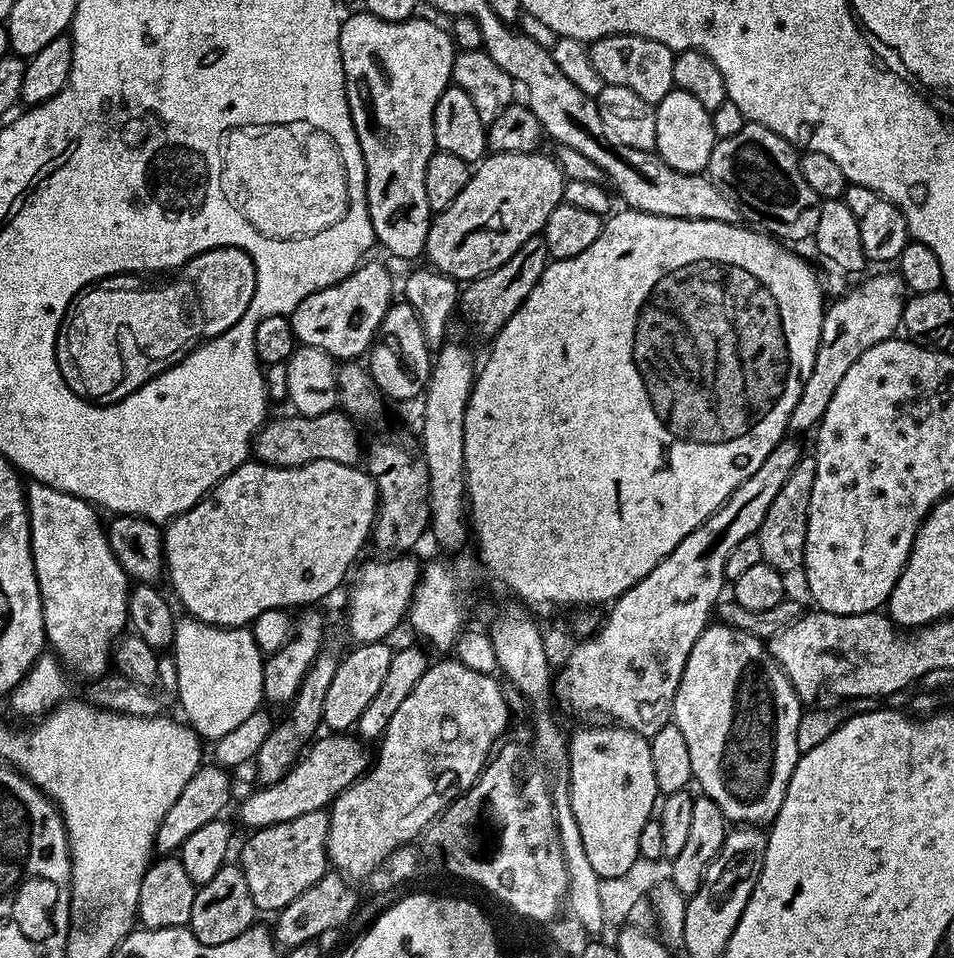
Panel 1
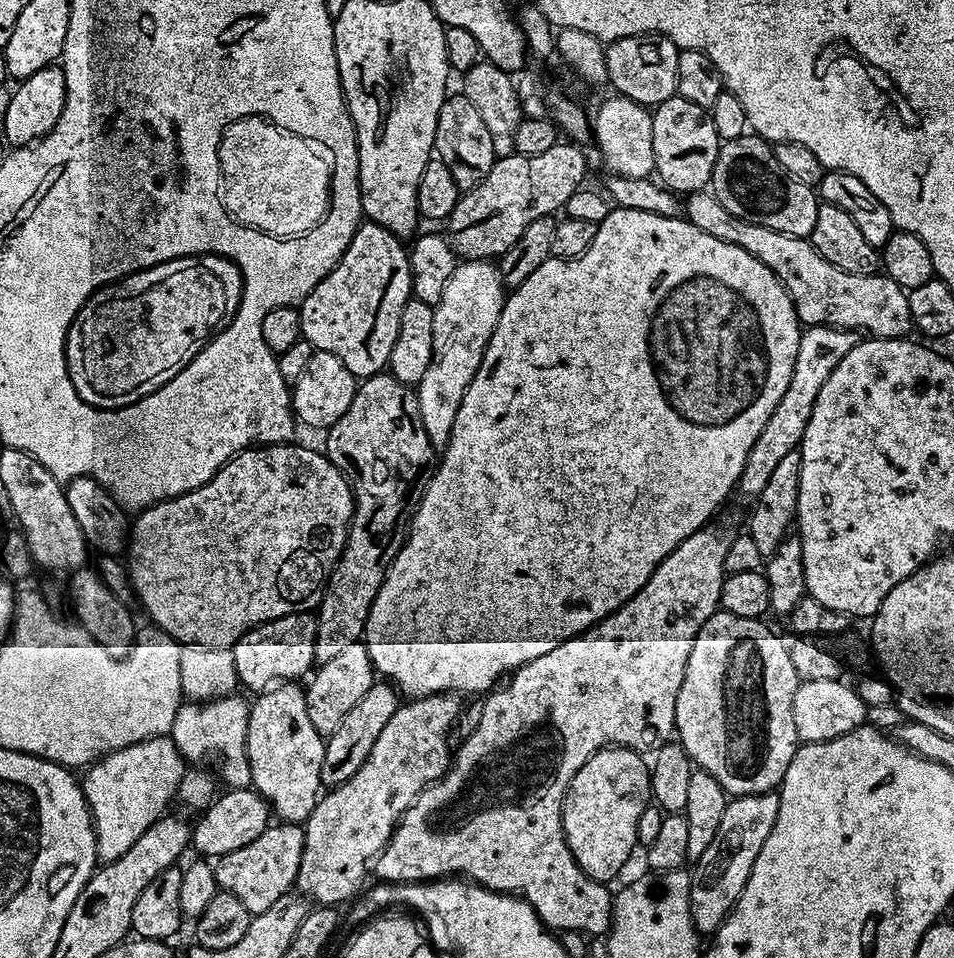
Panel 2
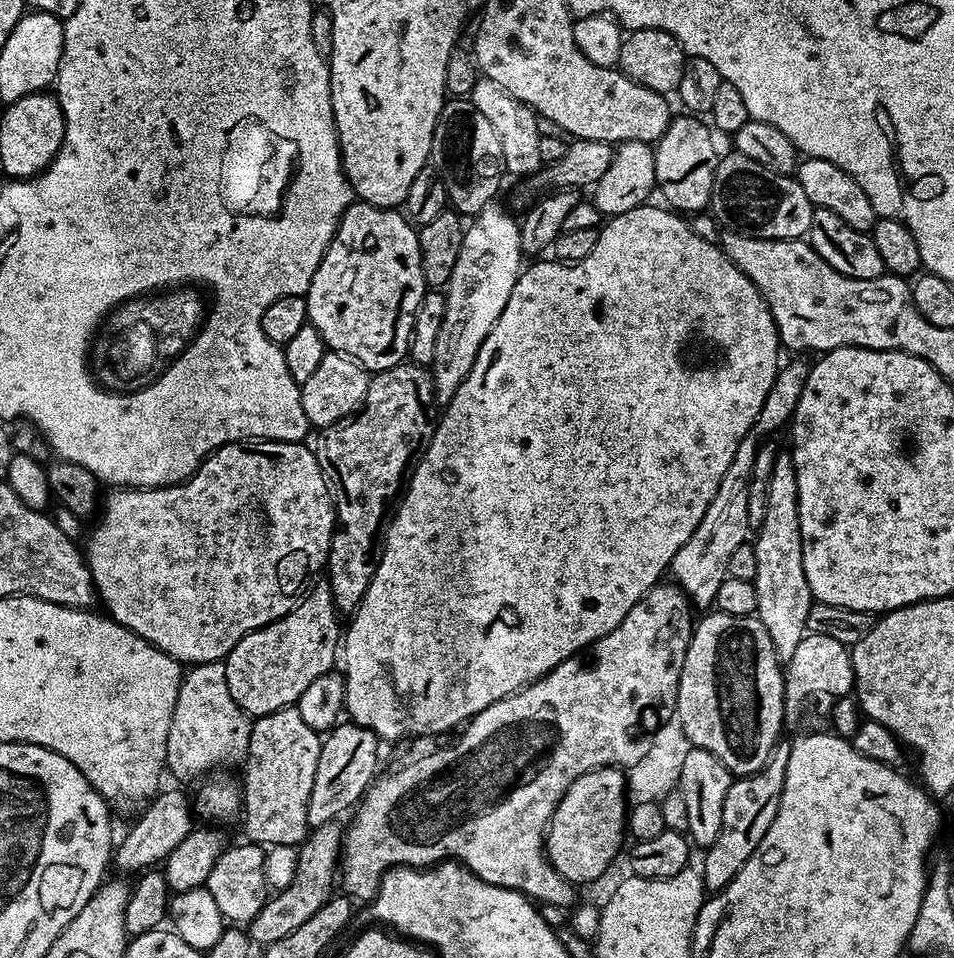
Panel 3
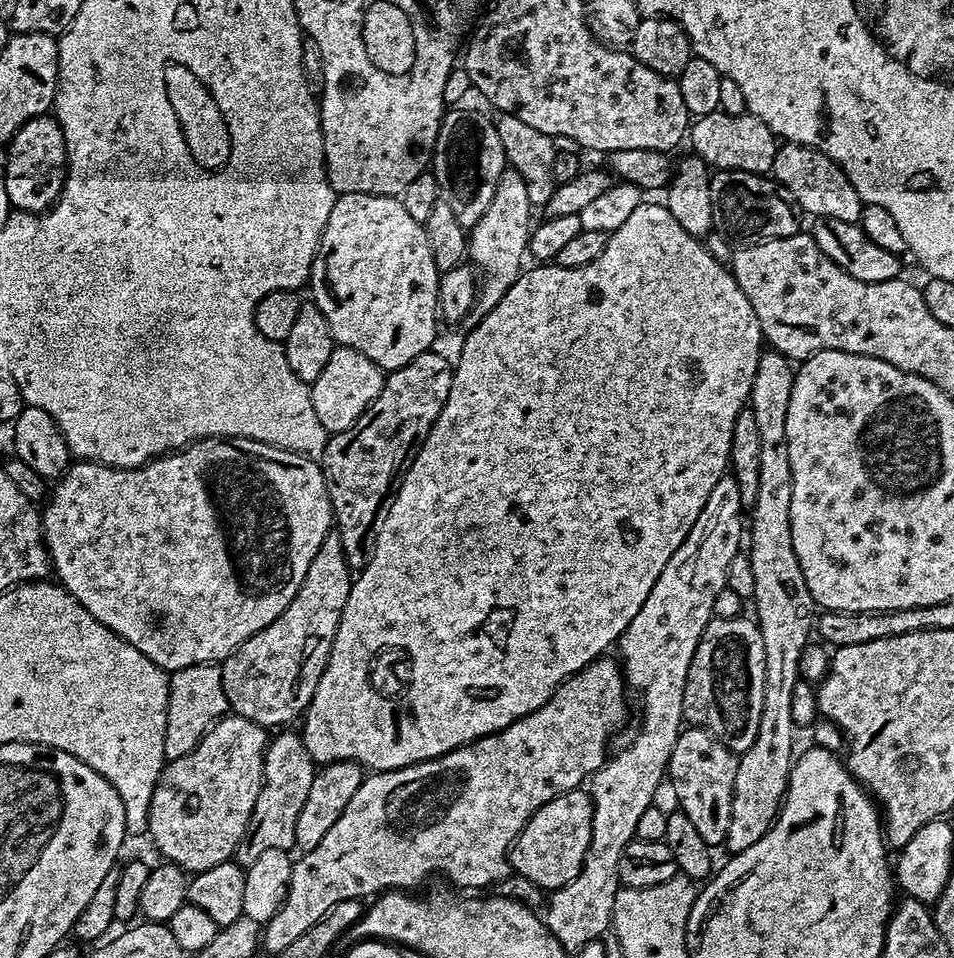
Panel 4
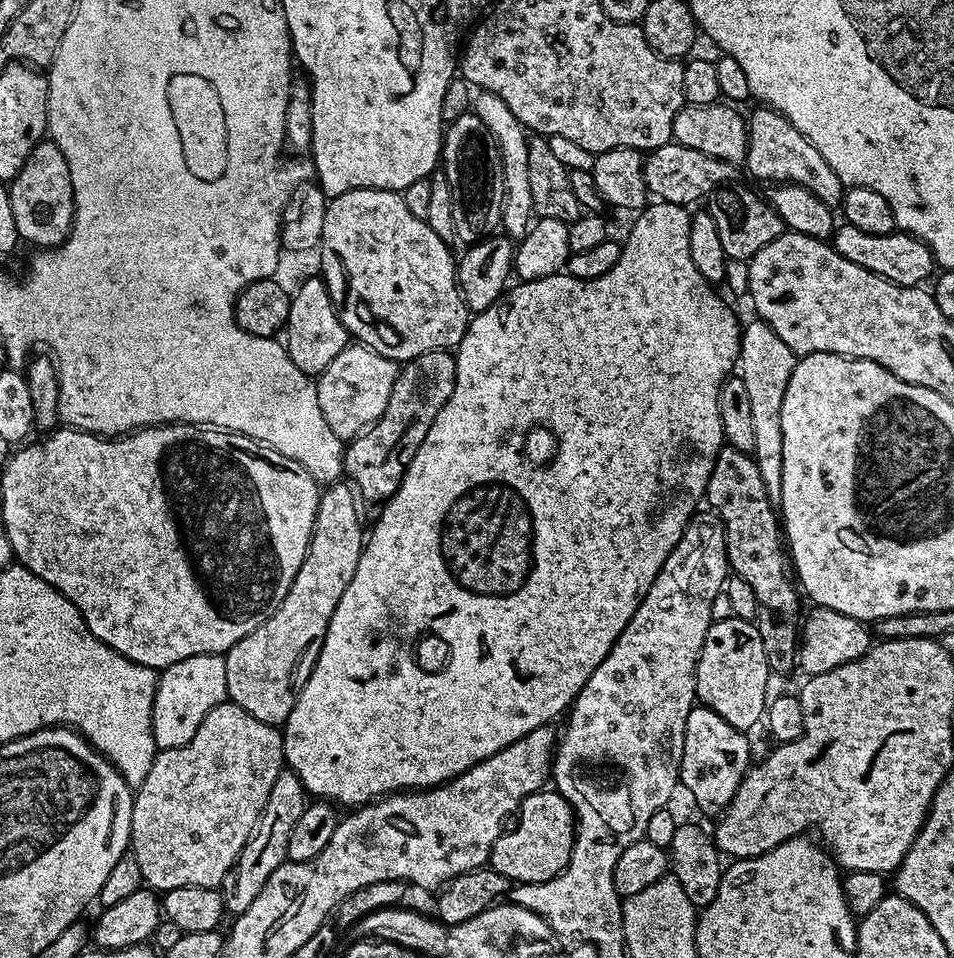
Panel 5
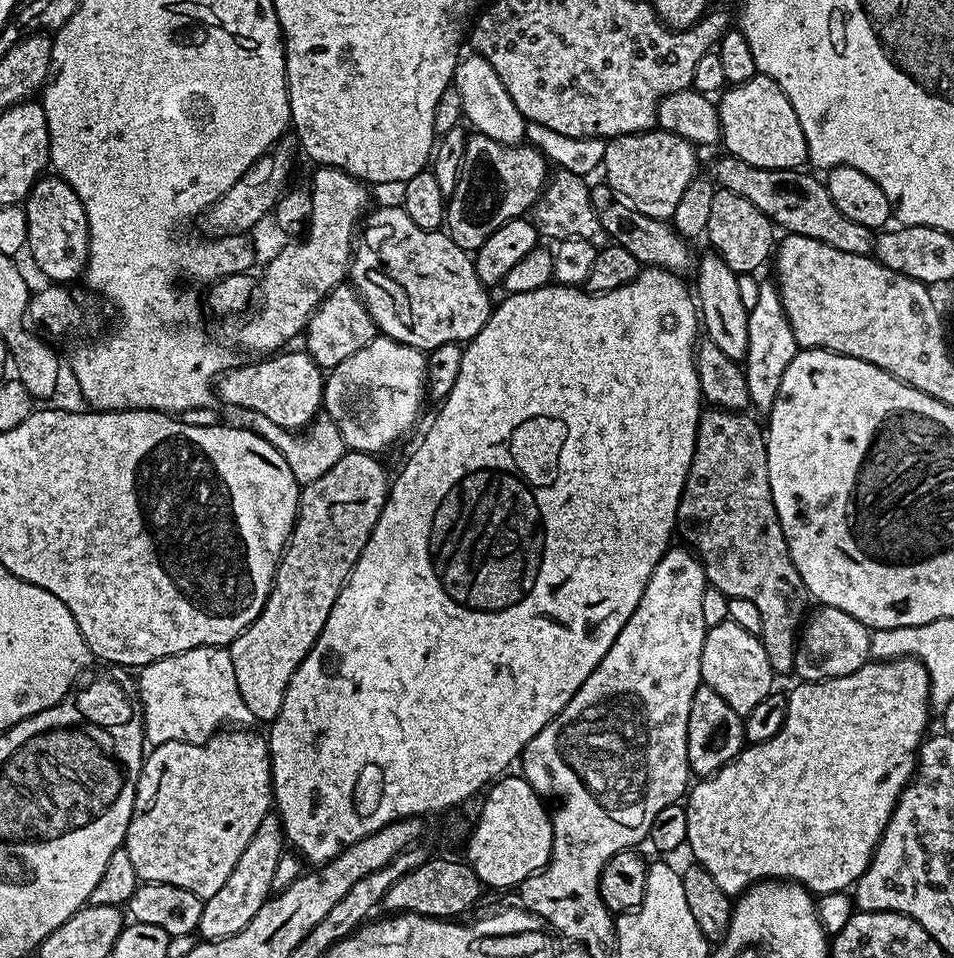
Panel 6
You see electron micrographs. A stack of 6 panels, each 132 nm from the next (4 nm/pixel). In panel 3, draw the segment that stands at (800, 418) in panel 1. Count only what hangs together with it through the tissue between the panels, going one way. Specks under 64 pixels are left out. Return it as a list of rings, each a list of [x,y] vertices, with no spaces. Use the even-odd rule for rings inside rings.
[[[792,358],[789,364],[787,361],[777,372],[774,386],[770,394],[766,394],[766,402],[754,422],[752,431],[745,434],[742,442],[738,442],[738,450],[734,450],[734,462],[730,462],[726,474],[722,474],[722,482],[718,482],[718,494],[714,494],[702,522],[698,522],[698,530],[694,530],[686,546],[682,546],[678,554],[674,554],[670,569],[671,579],[683,590],[685,596],[697,609],[708,610],[715,605],[718,586],[722,586],[724,579],[729,576],[728,563],[734,555],[734,550],[738,550],[738,546],[742,546],[749,539],[750,529],[746,505],[750,502],[750,482],[758,447],[756,436],[771,437],[768,436],[771,432],[778,431],[783,424],[785,427],[791,421],[808,377],[809,365],[803,364],[800,360],[803,359]]]

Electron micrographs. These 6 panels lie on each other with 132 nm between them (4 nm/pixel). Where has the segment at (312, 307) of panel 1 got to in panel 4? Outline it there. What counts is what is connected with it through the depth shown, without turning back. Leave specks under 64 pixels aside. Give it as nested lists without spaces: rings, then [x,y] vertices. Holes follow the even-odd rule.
[[[346,192],[337,195],[334,210],[330,210],[330,218],[326,218],[312,263],[310,300],[322,310],[326,322],[330,322],[330,334],[339,347],[358,350],[358,354],[366,354],[370,362],[391,370],[406,366],[435,345],[432,343],[436,340],[438,325],[440,274],[434,266],[434,254],[430,254],[424,226],[410,218],[403,199]]]

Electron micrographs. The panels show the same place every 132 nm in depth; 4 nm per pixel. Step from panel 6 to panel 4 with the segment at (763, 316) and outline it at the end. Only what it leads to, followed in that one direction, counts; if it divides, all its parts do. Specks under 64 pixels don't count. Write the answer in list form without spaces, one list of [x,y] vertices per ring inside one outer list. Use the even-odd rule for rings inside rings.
[[[775,350],[761,351],[750,397],[750,407],[762,441],[758,470],[758,502],[754,502],[750,510],[752,549],[747,549],[746,554],[750,558],[750,566],[754,566],[754,622],[762,634],[762,654],[766,654],[766,670],[762,682],[762,718],[758,718],[758,738],[754,738],[754,746],[750,746],[750,750],[739,753],[738,774],[734,774],[730,830],[724,839],[726,848],[729,848],[727,851],[732,854],[754,846],[758,838],[762,838],[772,829],[772,823],[780,815],[780,805],[788,792],[788,779],[792,773],[794,753],[797,751],[798,727],[792,711],[794,686],[802,678],[799,668],[802,652],[814,636],[814,601],[810,594],[810,586],[806,586],[806,578],[802,578],[802,566],[798,566],[798,554],[794,554],[794,542],[790,534],[790,494],[794,494],[794,482],[790,474],[790,450],[786,442],[786,410],[790,410],[790,390],[794,390],[795,377],[793,361],[787,356]]]

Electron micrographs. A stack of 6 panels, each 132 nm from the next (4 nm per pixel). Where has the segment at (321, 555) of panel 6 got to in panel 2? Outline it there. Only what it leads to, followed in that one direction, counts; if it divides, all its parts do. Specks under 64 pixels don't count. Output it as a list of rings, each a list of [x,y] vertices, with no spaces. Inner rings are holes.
[[[311,611],[307,612],[295,612],[294,614],[286,614],[282,618],[274,618],[270,622],[265,624],[260,624],[257,628],[252,628],[246,633],[238,643],[232,645],[231,651],[234,658],[234,664],[237,668],[237,678],[241,685],[246,686],[252,691],[252,694],[259,694],[281,682],[296,682],[301,678],[299,676],[307,677],[309,673],[313,671],[314,665],[316,664],[316,659],[314,658],[314,638],[316,637],[316,617]]]

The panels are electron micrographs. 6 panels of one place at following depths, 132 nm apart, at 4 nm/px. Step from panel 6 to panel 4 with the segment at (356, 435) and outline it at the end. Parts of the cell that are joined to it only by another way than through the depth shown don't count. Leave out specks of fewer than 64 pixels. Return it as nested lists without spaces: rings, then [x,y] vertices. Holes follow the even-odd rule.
[[[333,347],[322,374],[318,374],[318,378],[314,378],[310,385],[314,414],[318,422],[322,422],[322,426],[330,434],[354,426],[354,422],[370,407],[374,398],[378,398],[385,375],[385,369],[370,362],[366,354],[358,354],[358,350],[353,348]]]

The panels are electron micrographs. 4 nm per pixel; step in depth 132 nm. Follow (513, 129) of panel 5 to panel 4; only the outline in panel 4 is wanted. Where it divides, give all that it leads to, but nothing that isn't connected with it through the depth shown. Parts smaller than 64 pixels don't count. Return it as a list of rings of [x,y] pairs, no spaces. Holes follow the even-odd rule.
[[[510,166],[505,167],[486,214],[478,218],[468,237],[468,256],[479,276],[474,309],[477,317],[490,314],[490,310],[502,302],[502,294],[506,294],[506,290],[510,290],[510,286],[519,278],[522,271],[520,263],[526,260],[528,238],[534,227],[532,212],[534,206],[526,195],[526,182],[522,182],[522,174]]]

